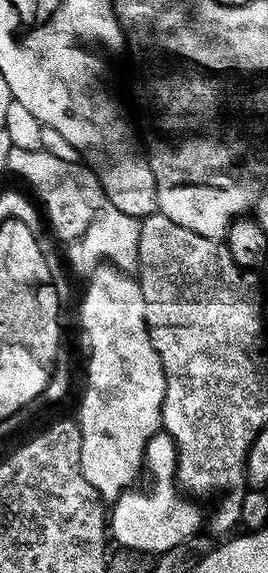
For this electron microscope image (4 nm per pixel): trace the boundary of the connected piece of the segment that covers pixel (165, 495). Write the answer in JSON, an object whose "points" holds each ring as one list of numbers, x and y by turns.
{"points":[[159,430,146,447,145,471,150,472,150,489,147,492,127,490,113,501,108,512,108,532,115,545,135,548,151,554,164,553,186,539,199,535,204,524,204,512,197,508,193,499,180,491,178,481,178,447,164,430]]}

